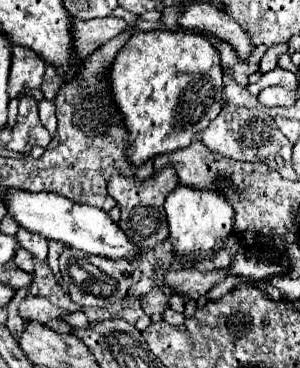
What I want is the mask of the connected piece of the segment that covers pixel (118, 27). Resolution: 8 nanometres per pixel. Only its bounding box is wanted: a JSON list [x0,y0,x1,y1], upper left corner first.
[73,16,163,58]

